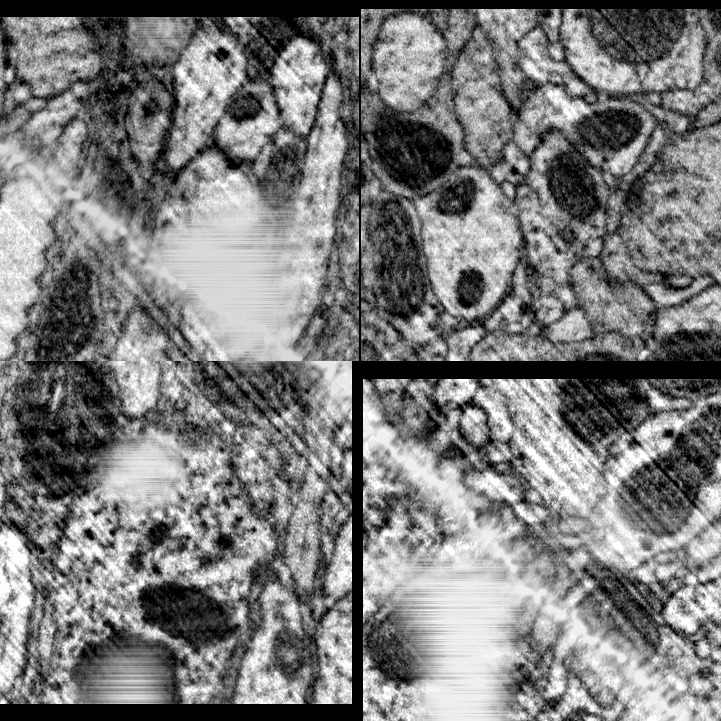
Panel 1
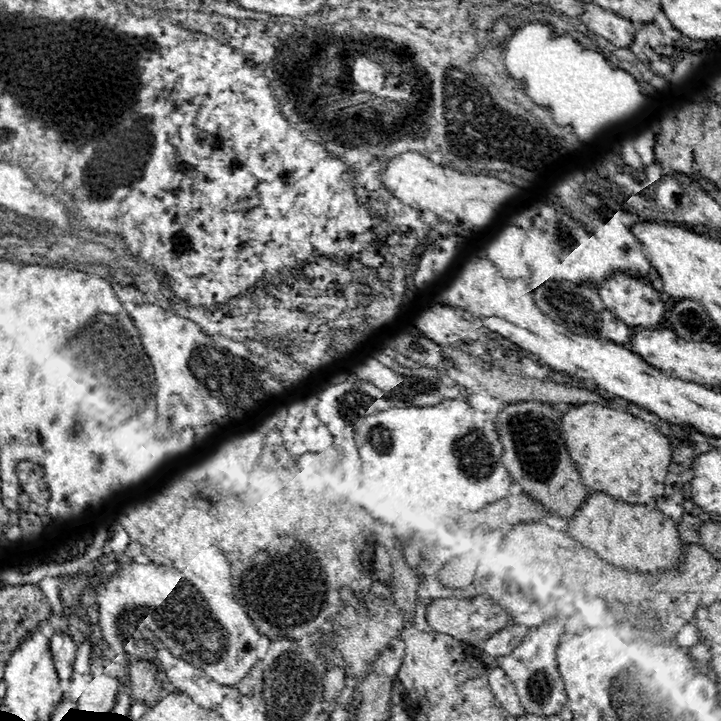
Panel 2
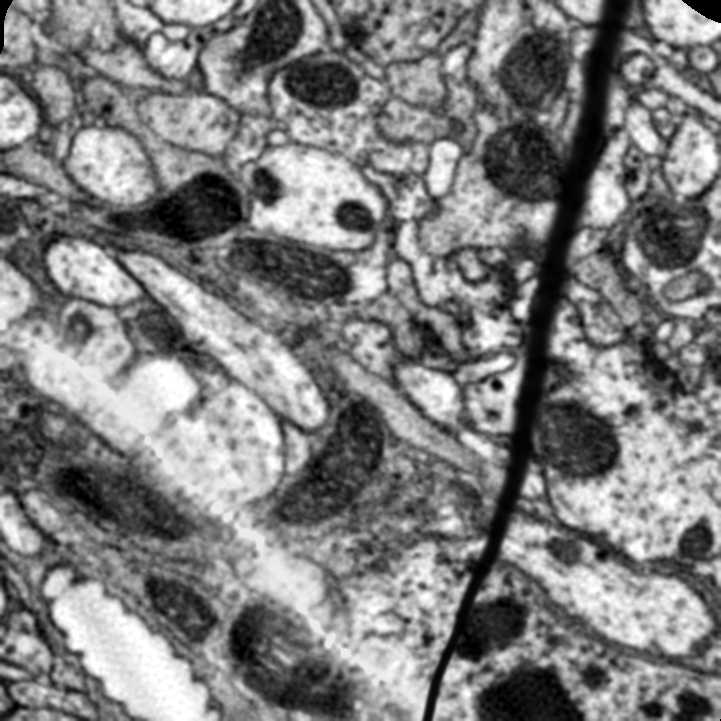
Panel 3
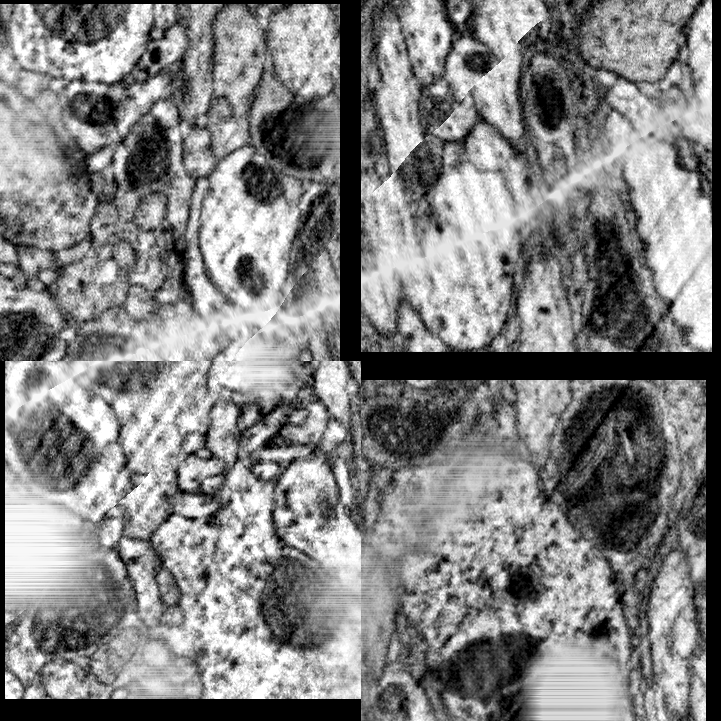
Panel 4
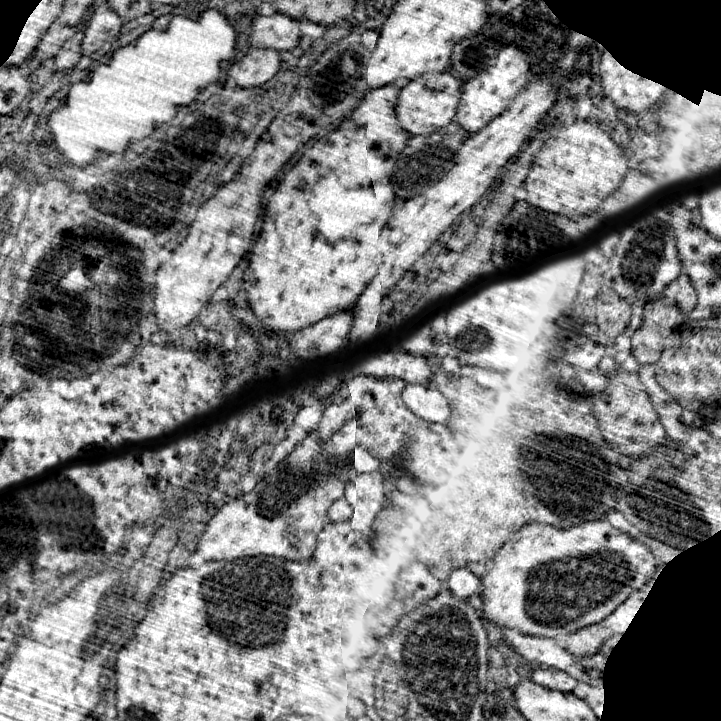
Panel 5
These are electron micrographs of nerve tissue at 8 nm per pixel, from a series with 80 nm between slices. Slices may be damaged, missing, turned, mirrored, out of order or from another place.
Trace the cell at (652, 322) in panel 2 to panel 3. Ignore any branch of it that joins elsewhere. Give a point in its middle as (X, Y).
(94, 332)

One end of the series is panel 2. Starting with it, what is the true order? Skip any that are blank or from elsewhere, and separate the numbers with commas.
2, 5, 4, 1, 3

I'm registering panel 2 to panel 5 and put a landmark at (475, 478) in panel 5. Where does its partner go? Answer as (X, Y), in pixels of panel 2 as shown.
(216, 524)

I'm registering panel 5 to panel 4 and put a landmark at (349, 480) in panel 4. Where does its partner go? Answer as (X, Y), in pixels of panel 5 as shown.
(267, 463)

